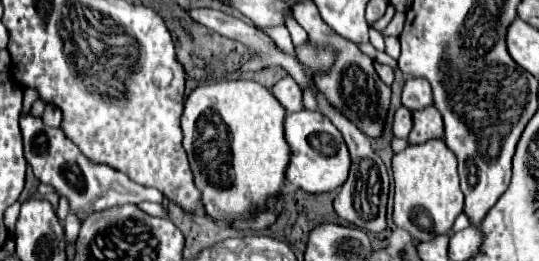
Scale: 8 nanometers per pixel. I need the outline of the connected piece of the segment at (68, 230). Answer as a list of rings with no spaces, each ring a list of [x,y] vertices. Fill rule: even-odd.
[[[68,214],[66,222],[64,222],[64,238],[66,238],[66,244],[74,244],[76,238],[78,238],[78,232],[80,232],[80,220],[74,214]]]

